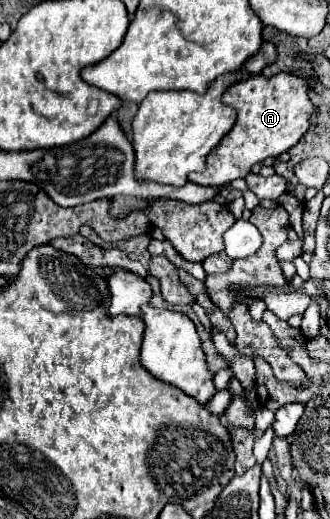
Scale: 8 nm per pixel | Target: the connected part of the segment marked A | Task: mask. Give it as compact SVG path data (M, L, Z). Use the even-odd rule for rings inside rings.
M256 74L248 80L242 80L222 96L224 104L232 106L238 114L234 128L222 138L222 142L212 150L212 156L206 158L206 170L202 174L192 174L190 182L202 186L226 186L236 178L250 174L256 162L274 158L290 150L308 130L310 116L314 112L312 102L308 100L306 80L294 74L276 74L264 78Z

